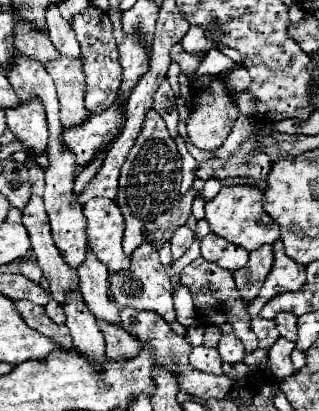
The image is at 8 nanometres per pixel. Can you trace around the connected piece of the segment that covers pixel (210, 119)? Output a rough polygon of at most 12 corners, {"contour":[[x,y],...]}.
{"contour":[[181,43],[171,59],[189,79],[195,107],[189,141],[205,151],[223,145],[239,117],[219,75],[197,75],[205,53]]}

